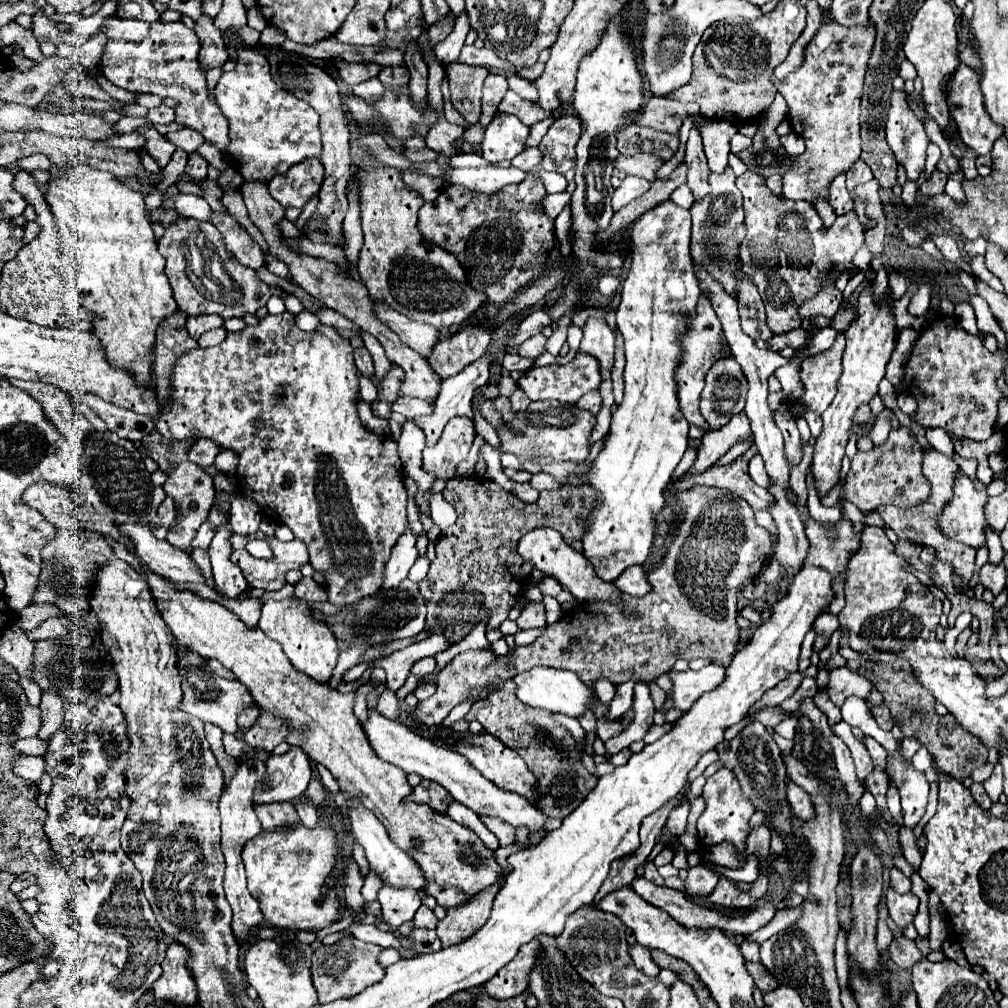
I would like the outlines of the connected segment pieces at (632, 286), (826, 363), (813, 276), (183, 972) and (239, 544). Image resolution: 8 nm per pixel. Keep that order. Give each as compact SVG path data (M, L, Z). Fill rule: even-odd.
M664 201L660 203L656 209L650 209L648 213L644 213L644 217L640 217L638 221L634 221L632 225L632 241L634 241L634 249L632 249L632 267L630 273L626 277L626 281L622 283L622 301L618 305L616 311L616 323L624 335L624 343L626 343L626 369L624 369L624 401L622 405L618 405L616 413L612 415L612 425L610 425L610 433L604 441L604 449L598 453L598 457L594 459L594 467L592 473L588 475L588 485L596 489L596 501L594 507L590 511L588 517L588 525L582 537L582 553L584 557L594 565L594 571L598 577L602 577L604 581L612 583L616 581L628 567L632 565L640 565L648 559L650 555L650 545L652 545L652 513L660 507L664 507L666 499L662 497L664 485L668 485L668 481L672 479L672 473L676 469L676 465L680 463L686 447L688 447L688 421L684 421L680 409L678 409L678 401L676 401L676 381L672 377L672 371L676 371L676 357L680 357L680 333L684 333L688 321L692 321L692 313L696 307L696 301L700 297L700 289L696 285L696 277L692 273L692 261L690 261L690 211L676 207L672 201Z
M838 335L828 351L802 361L800 369L800 379L804 383L804 395L800 399L802 409L822 413L832 403L836 381L842 369L840 365L842 351L844 351L844 335Z
M746 171L744 175L740 175L736 179L736 187L740 189L742 197L744 197L744 213L746 213L746 229L748 235L744 239L740 257L742 257L742 269L744 273L748 273L748 277L756 283L760 297L766 305L766 321L772 333L788 333L792 329L800 327L800 315L796 313L800 301L814 297L824 285L832 285L836 281L836 277L846 271L852 269L852 257L854 253L862 247L864 243L864 231L862 225L858 221L858 215L854 211L842 215L836 219L836 223L832 225L832 229L828 229L826 233L820 231L820 217L814 209L814 205L808 205L808 201L784 201L784 197L774 195L768 187L766 187L766 179L758 173Z
M176 943L168 945L166 959L162 963L162 975L152 985L156 999L170 1001L178 1007L196 1005L196 985L184 965L186 959L188 959L188 951L182 945L176 945Z
M232 535L232 553L230 561L238 565L248 581L250 587L264 589L264 591L278 591L286 585L286 573L292 569L300 569L302 565L308 563L308 549L302 541L294 539L290 543L282 543L278 539L262 537L268 541L272 549L272 559L256 559L252 557L244 547L248 543L248 537L242 535Z

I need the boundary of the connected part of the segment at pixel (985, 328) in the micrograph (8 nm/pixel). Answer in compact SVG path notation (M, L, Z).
M968 295L976 316L977 327L980 332L991 334L997 339L999 349L1006 348L1006 335L994 319L987 302L978 295Z

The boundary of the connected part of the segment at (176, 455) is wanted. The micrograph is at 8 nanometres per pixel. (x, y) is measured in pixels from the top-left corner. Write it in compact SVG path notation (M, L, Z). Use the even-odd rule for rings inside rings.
M152 431L148 437L144 437L142 445L150 451L150 459L154 459L158 463L158 467L168 475L168 479L162 487L164 487L166 495L170 495L176 503L176 521L170 527L170 531L166 535L166 541L170 545L178 547L178 549L190 549L190 541L194 539L196 529L206 521L208 511L214 503L216 491L214 491L212 477L208 473L204 473L202 467L192 465L186 459L190 443L188 445L176 445L176 441L164 441L156 431Z

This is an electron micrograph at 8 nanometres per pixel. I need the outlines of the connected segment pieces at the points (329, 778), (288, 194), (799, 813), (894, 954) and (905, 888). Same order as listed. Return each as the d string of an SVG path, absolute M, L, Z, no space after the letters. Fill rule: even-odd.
M316 765L317 771L320 775L323 785L333 794L337 794L340 791L337 781L332 774L323 765Z
M300 163L288 169L284 177L274 177L268 183L268 191L282 207L302 209L312 197L320 193L322 179L322 169L308 169L306 163Z
M792 781L786 785L786 799L790 803L792 815L808 821L808 817L812 817L812 803L810 803L810 795L804 793L804 789L800 789L798 785L792 785Z
M898 937L890 943L890 959L902 969L910 969L916 961L922 959L922 955L914 941L910 941L906 937Z
M896 867L890 869L890 885L892 885L892 889L898 891L898 893L908 893L908 891L910 891L910 879L904 877L902 871L896 869Z

